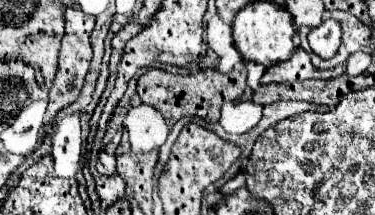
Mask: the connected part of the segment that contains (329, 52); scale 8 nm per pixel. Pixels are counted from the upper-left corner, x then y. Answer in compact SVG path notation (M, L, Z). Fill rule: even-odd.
M329 18L309 32L309 46L317 56L331 58L331 56L335 56L335 52L341 46L341 36L343 36L341 24L337 20Z

